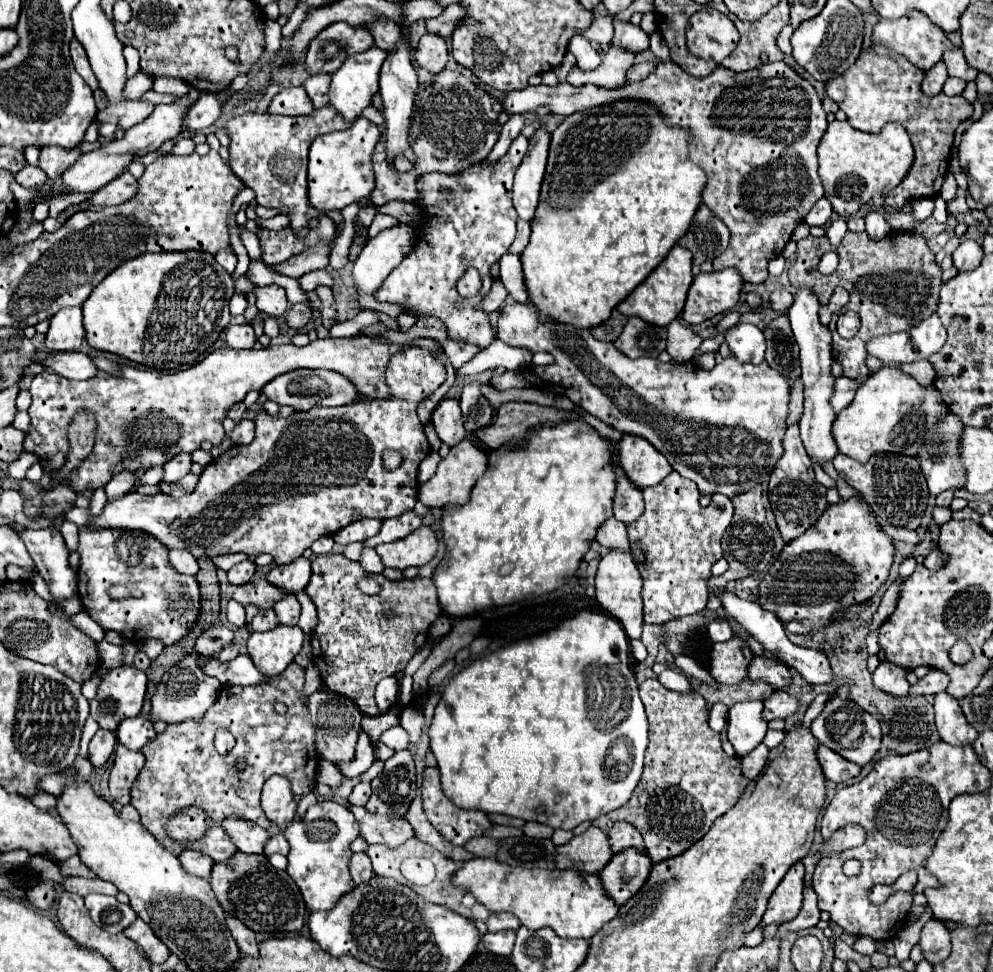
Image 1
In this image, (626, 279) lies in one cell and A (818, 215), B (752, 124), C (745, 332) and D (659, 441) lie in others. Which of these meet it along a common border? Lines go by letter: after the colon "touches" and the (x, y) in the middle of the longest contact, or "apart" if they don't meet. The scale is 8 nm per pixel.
A: apart
B: touches (665, 123)
C: apart
D: touches (555, 320)

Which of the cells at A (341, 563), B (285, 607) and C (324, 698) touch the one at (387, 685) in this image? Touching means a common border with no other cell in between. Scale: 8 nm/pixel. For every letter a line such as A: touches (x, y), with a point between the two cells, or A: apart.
A: touches (375, 688)
B: apart
C: apart

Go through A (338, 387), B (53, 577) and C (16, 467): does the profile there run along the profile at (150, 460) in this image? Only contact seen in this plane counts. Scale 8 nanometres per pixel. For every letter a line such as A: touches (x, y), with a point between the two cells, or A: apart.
A: touches (317, 368)
B: apart
C: touches (36, 454)

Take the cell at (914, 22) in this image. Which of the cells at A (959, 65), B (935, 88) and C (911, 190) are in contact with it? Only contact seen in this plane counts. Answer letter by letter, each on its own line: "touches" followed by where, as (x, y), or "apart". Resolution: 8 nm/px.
A: touches (946, 51)
B: touches (934, 65)
C: touches (900, 54)

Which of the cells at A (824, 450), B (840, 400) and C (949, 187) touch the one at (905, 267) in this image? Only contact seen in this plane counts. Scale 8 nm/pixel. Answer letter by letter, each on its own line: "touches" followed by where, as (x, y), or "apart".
A: touches (811, 291)
B: touches (853, 378)
C: apart

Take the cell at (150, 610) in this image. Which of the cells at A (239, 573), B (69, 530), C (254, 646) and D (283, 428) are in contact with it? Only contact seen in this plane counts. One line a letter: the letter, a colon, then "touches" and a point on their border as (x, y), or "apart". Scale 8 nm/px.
A: apart
B: touches (78, 539)
C: apart
D: touches (131, 529)

